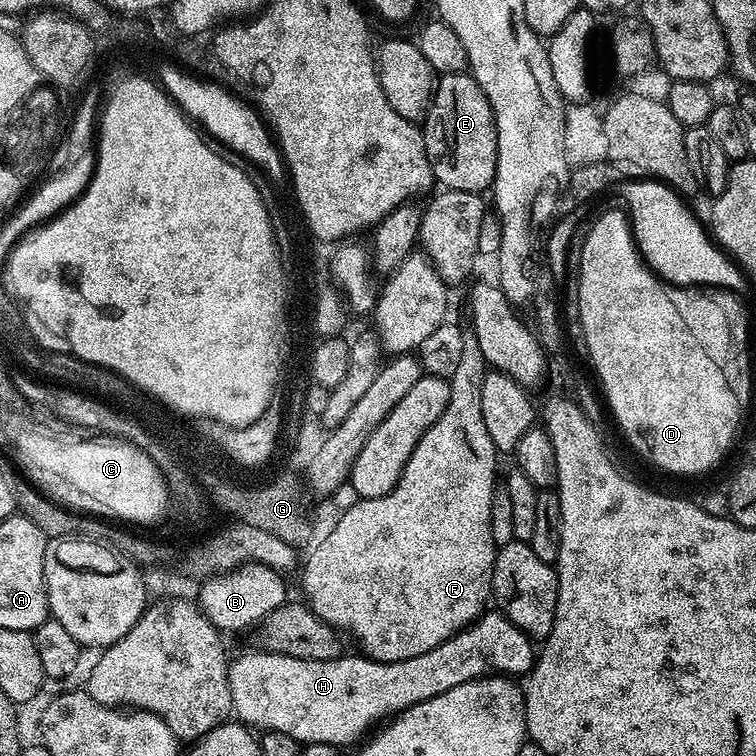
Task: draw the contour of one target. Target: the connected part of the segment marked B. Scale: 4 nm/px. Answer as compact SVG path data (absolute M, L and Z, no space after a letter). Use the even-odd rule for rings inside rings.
M256 566L244 580L236 574L223 574L203 581L200 592L199 607L208 621L221 633L240 632L259 620L267 621L272 613L285 603L284 584L281 575L270 568Z

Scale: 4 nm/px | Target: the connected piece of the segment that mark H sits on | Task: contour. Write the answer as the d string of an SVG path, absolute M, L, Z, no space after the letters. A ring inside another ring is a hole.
M488 610L467 628L442 642L442 646L426 654L418 654L418 658L406 658L398 662L384 664L381 660L373 660L363 654L345 654L337 660L303 660L281 652L248 652L237 660L235 657L228 670L232 712L240 715L241 717L237 717L245 725L255 726L257 729L260 727L260 730L269 732L290 734L290 738L300 741L301 745L341 746L340 744L348 744L351 740L359 741L360 734L374 720L401 712L418 702L426 702L438 694L446 694L446 690L454 690L454 686L462 686L462 682L481 680L484 676L523 677L532 671L532 666L536 663L538 652L532 647L532 637L514 626L514 622L507 620L503 612Z

